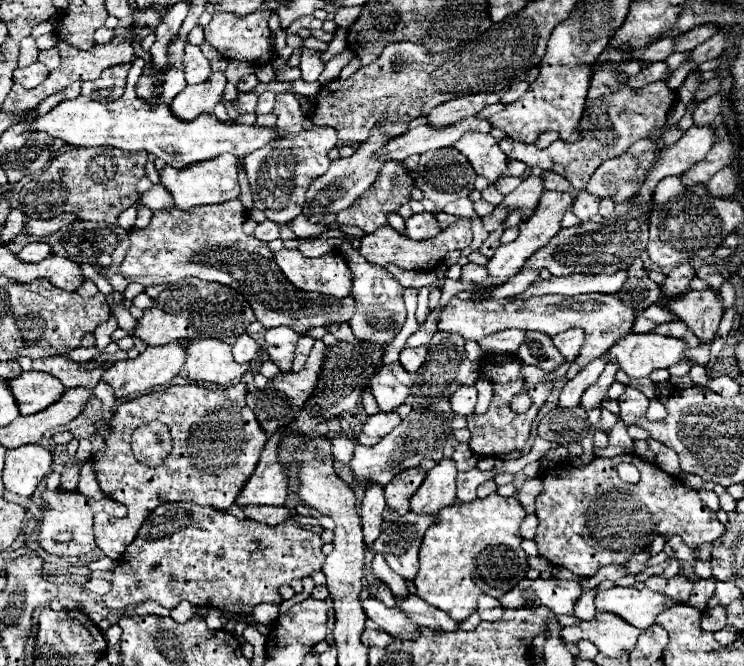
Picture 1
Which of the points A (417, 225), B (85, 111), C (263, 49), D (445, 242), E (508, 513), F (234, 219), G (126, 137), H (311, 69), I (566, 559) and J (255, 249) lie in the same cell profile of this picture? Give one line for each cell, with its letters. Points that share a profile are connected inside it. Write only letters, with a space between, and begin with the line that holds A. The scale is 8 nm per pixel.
A
B G
C
D
E
F J
H
I

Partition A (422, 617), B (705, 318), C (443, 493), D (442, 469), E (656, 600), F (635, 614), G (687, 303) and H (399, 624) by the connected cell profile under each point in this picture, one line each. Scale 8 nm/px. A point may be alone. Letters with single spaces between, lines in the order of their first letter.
A
B G
C D
E F
H

